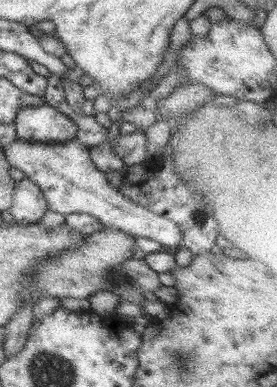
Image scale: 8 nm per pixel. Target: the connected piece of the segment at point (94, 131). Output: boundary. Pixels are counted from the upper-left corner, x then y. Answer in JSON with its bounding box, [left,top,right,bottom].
[57,100,109,148]

